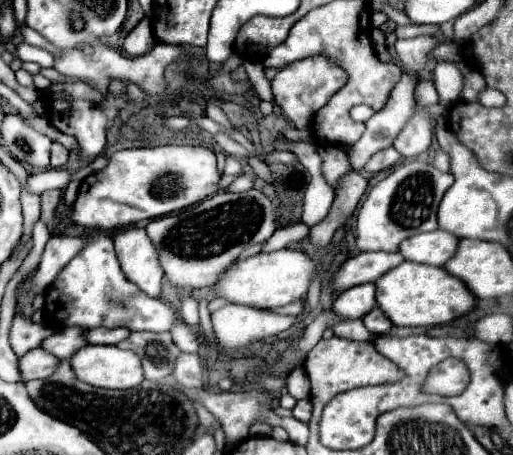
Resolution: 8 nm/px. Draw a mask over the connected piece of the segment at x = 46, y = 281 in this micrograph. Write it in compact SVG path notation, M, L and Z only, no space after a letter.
M51 236L37 270L31 276L31 290L33 294L41 294L51 286L59 270L85 246L85 238L71 238L71 236Z

